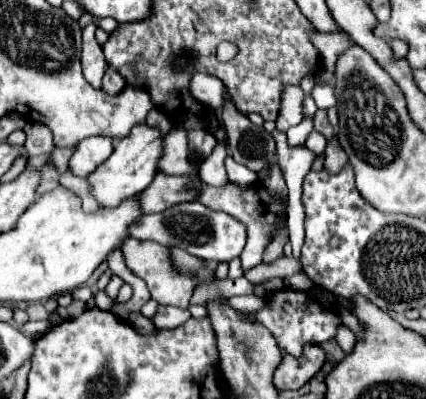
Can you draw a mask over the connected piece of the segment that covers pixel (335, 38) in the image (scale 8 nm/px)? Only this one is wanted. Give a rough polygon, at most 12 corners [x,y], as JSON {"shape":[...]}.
{"shape":[[309,34],[319,48],[321,68],[335,72],[335,62],[354,41],[341,34]]}

